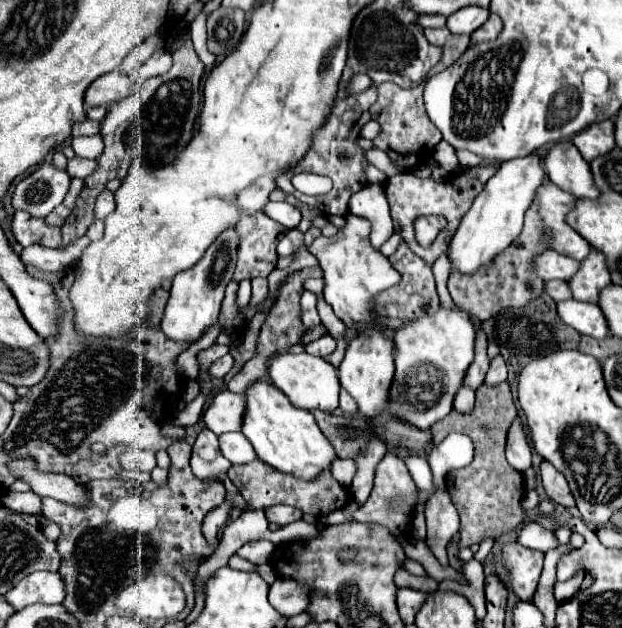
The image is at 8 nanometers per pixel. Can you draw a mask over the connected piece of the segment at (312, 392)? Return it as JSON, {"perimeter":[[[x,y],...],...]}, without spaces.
{"perimeter":[[[307,352],[279,354],[269,362],[269,378],[291,400],[293,406],[305,410],[323,410],[323,412],[335,412],[339,408],[341,386],[337,380],[337,368],[331,366],[325,358],[315,358]]]}

